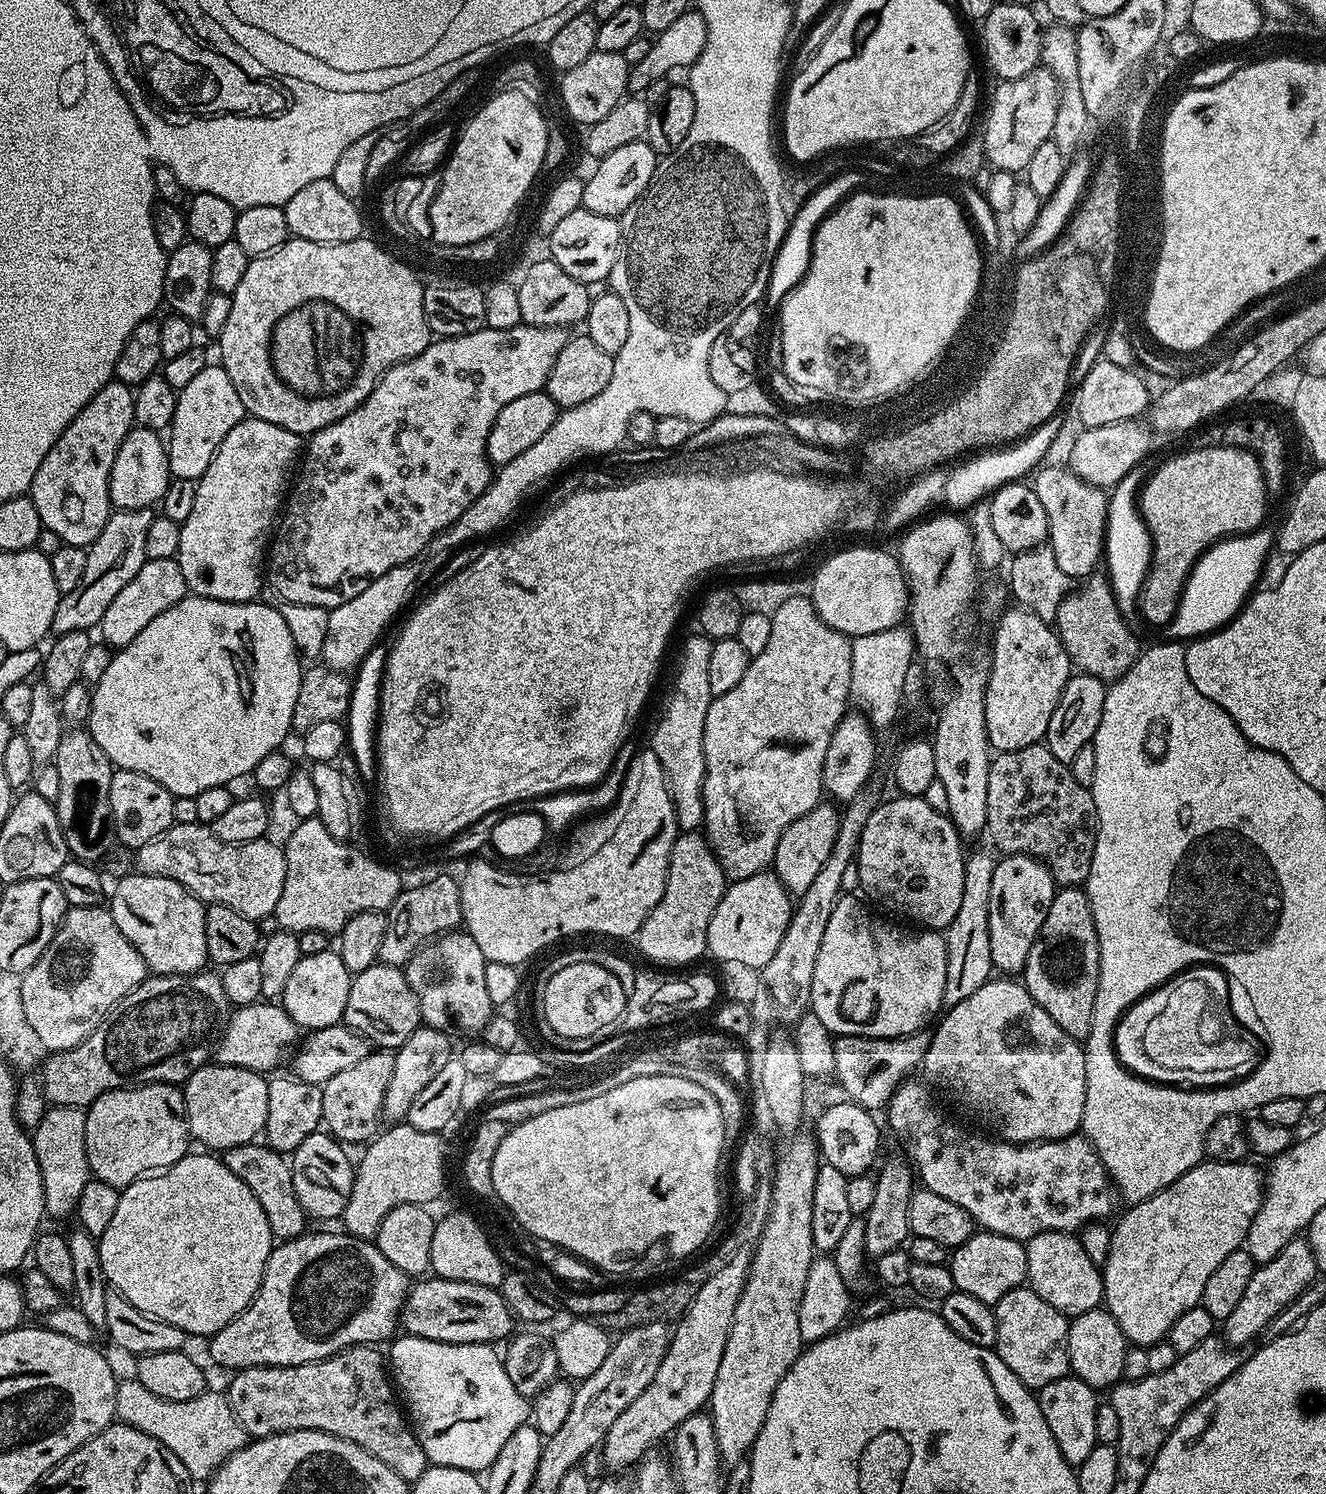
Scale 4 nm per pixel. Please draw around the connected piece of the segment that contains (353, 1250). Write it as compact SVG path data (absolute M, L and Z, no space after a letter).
M308 1230L305 1231L303 1236L295 1236L293 1240L277 1243L272 1249L270 1258L264 1263L264 1277L260 1283L258 1294L252 1300L252 1305L241 1316L234 1318L234 1322L230 1322L225 1328L218 1330L207 1341L209 1358L214 1363L221 1364L224 1368L232 1368L231 1370L254 1368L257 1366L285 1368L286 1366L298 1366L299 1364L315 1364L316 1361L325 1360L328 1356L338 1354L347 1348L376 1346L381 1343L379 1340L385 1340L385 1342L391 1341L394 1333L397 1331L395 1328L398 1328L402 1320L404 1301L410 1291L409 1277L405 1276L403 1272L399 1272L378 1251L375 1243L369 1242L367 1239L359 1236L350 1236L343 1231L340 1232L312 1232L312 1230Z

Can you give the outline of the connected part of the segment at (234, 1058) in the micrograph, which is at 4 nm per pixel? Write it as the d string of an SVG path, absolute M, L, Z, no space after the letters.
M279 1003L241 1004L227 1017L219 1033L218 1043L214 1048L214 1060L217 1064L229 1064L248 1068L252 1072L268 1074L268 1071L279 1062L284 1047L295 1042L296 1035L298 1035L296 1024L284 1013Z

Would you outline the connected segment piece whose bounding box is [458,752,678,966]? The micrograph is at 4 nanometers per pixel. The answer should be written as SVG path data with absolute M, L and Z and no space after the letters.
M644 752L639 753L635 761L625 771L624 785L621 790L624 794L624 800L628 809L626 810L626 819L624 824L618 825L616 832L616 840L608 843L608 848L604 848L600 852L600 856L593 858L589 864L584 864L584 869L576 872L562 873L559 878L550 878L546 874L540 876L507 876L500 868L495 868L492 864L487 864L480 858L473 859L468 869L464 872L464 877L459 877L460 886L460 915L462 917L463 927L468 935L474 938L474 942L478 942L478 950L482 950L485 961L502 962L503 964L523 965L523 960L531 958L535 952L543 950L547 944L555 942L559 936L572 936L575 932L601 932L604 936L632 936L635 937L639 933L642 922L650 914L650 910L654 910L654 906L658 906L658 898L662 898L664 887L666 886L666 874L668 873L668 859L670 858L670 850L674 846L678 835L676 826L676 811L672 809L672 795L668 792L668 781L664 778L658 758Z

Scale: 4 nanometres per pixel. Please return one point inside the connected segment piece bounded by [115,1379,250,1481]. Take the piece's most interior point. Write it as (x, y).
(202, 1433)

